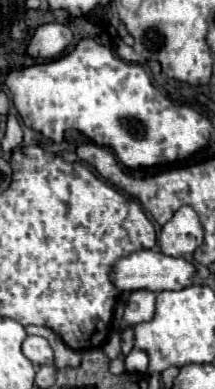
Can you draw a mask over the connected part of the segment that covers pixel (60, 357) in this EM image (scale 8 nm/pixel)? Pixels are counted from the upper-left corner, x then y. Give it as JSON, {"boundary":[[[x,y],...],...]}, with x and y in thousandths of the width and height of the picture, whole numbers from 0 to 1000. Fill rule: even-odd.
{"boundary":[[[135,835],[116,846],[126,846],[135,861],[191,861],[237,882],[237,892],[256,902],[256,943],[358,943],[367,938],[367,928],[377,928],[367,907],[349,897],[312,892],[237,846],[172,841],[172,835]]]}

